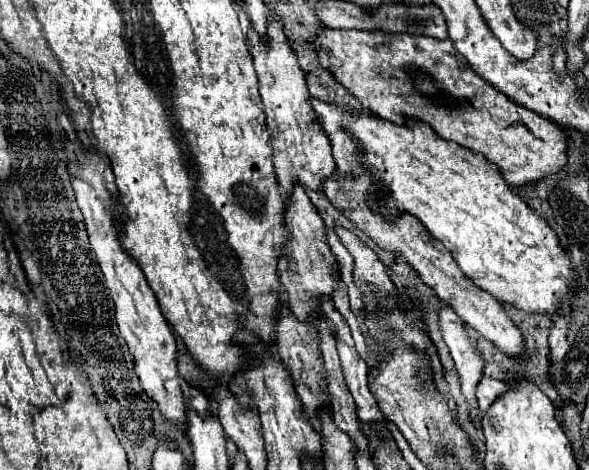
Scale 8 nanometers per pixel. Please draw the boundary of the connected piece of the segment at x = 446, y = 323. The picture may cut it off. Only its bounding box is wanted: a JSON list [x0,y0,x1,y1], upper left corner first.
[436,305,484,427]

